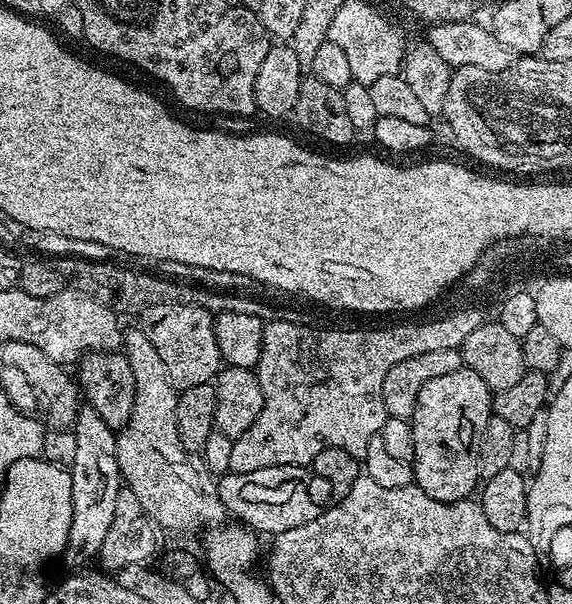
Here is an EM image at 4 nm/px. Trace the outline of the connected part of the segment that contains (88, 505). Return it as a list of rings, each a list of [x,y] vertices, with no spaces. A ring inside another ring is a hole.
[[[79,406],[72,430],[76,437],[76,457],[70,462],[68,468],[72,477],[72,521],[68,529],[66,550],[62,552],[60,559],[61,562],[66,562],[70,569],[82,569],[89,564],[86,563],[89,559],[94,561],[98,558],[100,545],[104,545],[104,537],[112,525],[112,513],[116,513],[118,491],[124,484],[118,468],[118,436],[104,421],[104,417],[100,417],[100,413],[96,413],[94,407]]]

